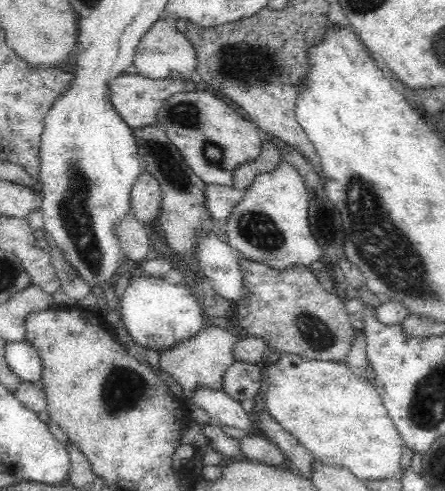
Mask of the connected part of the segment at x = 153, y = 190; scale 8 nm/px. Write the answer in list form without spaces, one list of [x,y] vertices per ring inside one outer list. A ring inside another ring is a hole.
[[[141,168],[136,184],[130,190],[130,210],[133,217],[143,225],[157,221],[162,201],[162,191],[158,181]]]

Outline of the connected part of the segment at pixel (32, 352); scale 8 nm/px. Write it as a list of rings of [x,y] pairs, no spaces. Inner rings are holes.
[[[28,341],[6,343],[5,357],[8,366],[21,382],[40,382],[42,361],[38,350]]]

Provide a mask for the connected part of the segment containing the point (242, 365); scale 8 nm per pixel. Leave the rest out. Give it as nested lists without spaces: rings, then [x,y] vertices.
[[[238,360],[226,369],[222,388],[228,396],[240,403],[248,398],[256,400],[264,376],[263,365]]]

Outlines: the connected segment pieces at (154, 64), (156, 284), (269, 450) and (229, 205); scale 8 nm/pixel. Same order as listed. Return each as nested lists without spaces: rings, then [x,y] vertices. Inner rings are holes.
[[[165,10],[160,18],[146,31],[139,40],[133,65],[134,71],[153,80],[197,80],[196,50],[188,39],[174,25],[176,18]]]
[[[146,274],[131,277],[118,308],[121,321],[135,344],[157,353],[173,347],[180,341],[196,337],[205,326],[202,323],[202,308],[190,288],[183,283],[167,282],[164,277],[150,277]]]
[[[252,434],[240,438],[239,457],[253,462],[264,463],[283,468],[286,457],[284,453],[269,439],[261,434]]]
[[[208,184],[204,192],[206,210],[213,219],[226,220],[242,196],[244,191],[233,186]]]

